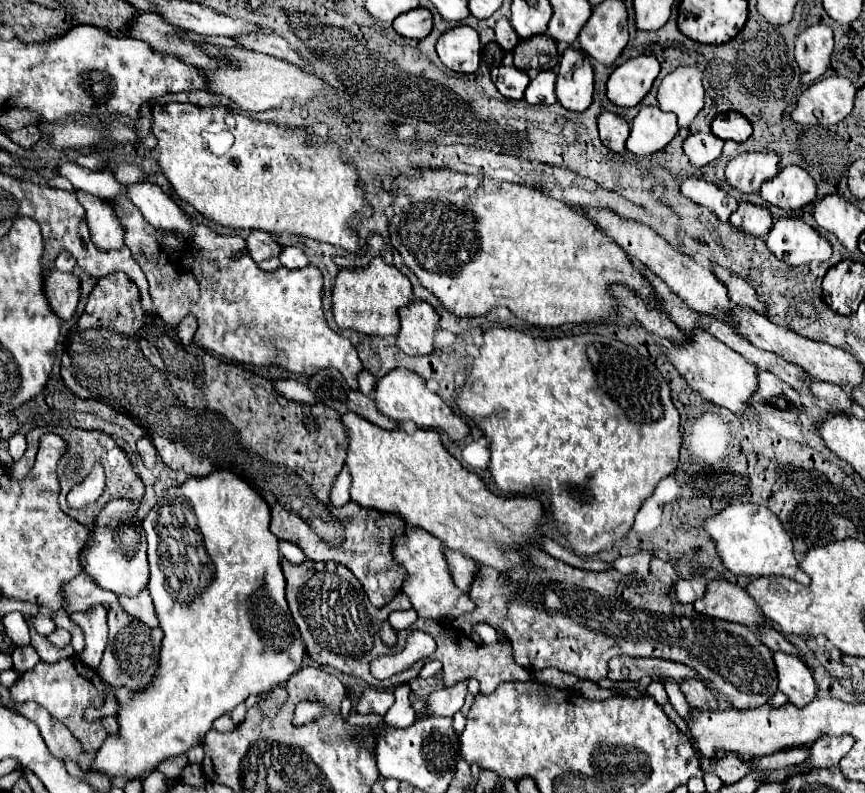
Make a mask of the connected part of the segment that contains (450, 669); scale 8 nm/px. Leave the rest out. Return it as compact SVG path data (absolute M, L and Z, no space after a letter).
M417 619L407 631L399 633L399 643L397 643L399 649L403 647L403 641L407 639L407 635L411 631L415 631L415 629L421 629L421 631L429 633L435 639L437 649L435 649L433 655L429 655L429 661L431 659L439 659L443 663L443 673L445 673L443 679L445 679L447 687L455 685L457 681L465 679L465 677L473 677L473 679L477 679L481 683L481 691L479 693L487 695L487 693L493 693L499 683L505 683L505 681L529 681L531 679L531 673L525 667L519 667L513 661L509 643L491 643L491 645L481 643L481 645L477 645L465 633L453 629L451 625L443 625L441 627L437 621L421 621L421 619Z

